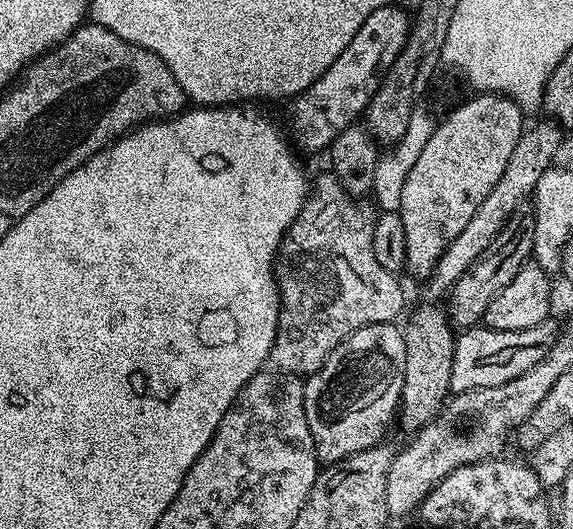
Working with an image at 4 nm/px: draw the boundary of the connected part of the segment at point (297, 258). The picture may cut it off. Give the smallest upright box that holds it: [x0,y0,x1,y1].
[272,174,405,378]

